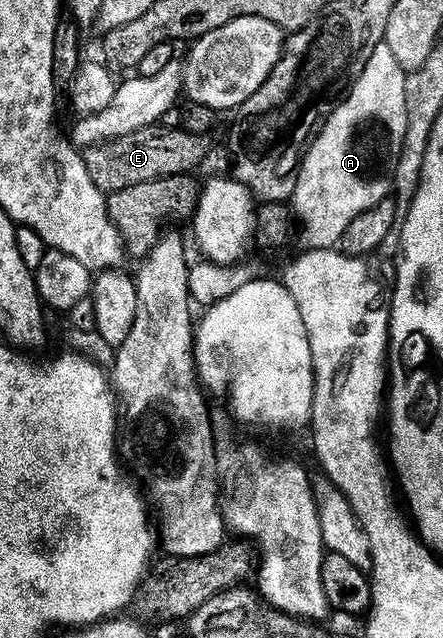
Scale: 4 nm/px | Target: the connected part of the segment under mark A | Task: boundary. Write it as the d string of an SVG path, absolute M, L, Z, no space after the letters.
M385 43L376 47L344 100L329 114L320 132L309 142L298 171L292 209L301 228L302 225L306 228L306 241L310 249L334 249L356 215L364 215L364 211L376 207L385 197L394 193L394 177L398 173L404 135L408 135L407 76L406 70L400 67L400 63L396 63L392 47Z

